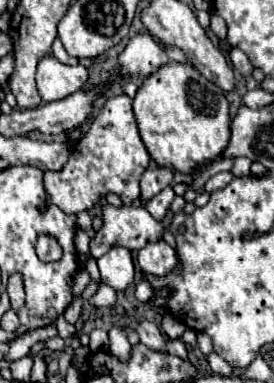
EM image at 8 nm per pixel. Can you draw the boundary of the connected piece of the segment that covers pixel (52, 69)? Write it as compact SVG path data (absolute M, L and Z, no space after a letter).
M52 54L44 56L38 62L38 70L36 70L36 82L42 102L60 100L78 92L86 82L86 78L88 78L88 70L84 66L62 64Z

